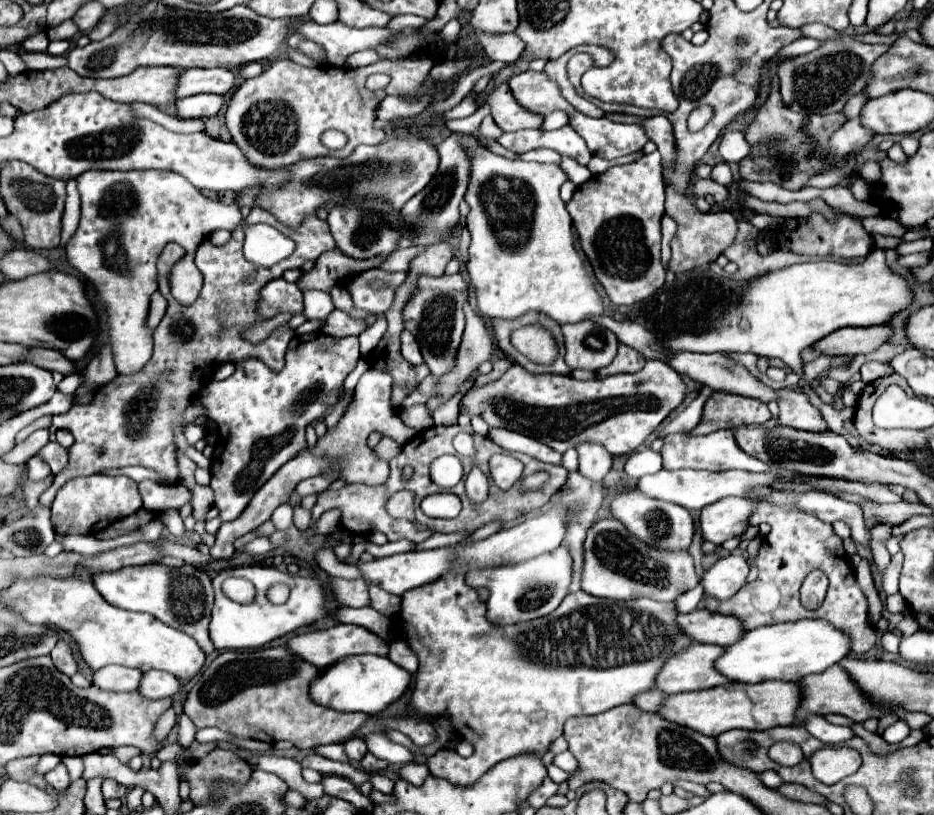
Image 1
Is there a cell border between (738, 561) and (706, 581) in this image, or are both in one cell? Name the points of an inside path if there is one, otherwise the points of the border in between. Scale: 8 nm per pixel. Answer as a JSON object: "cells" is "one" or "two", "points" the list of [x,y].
{"cells":"one","points":[[722,570]]}

